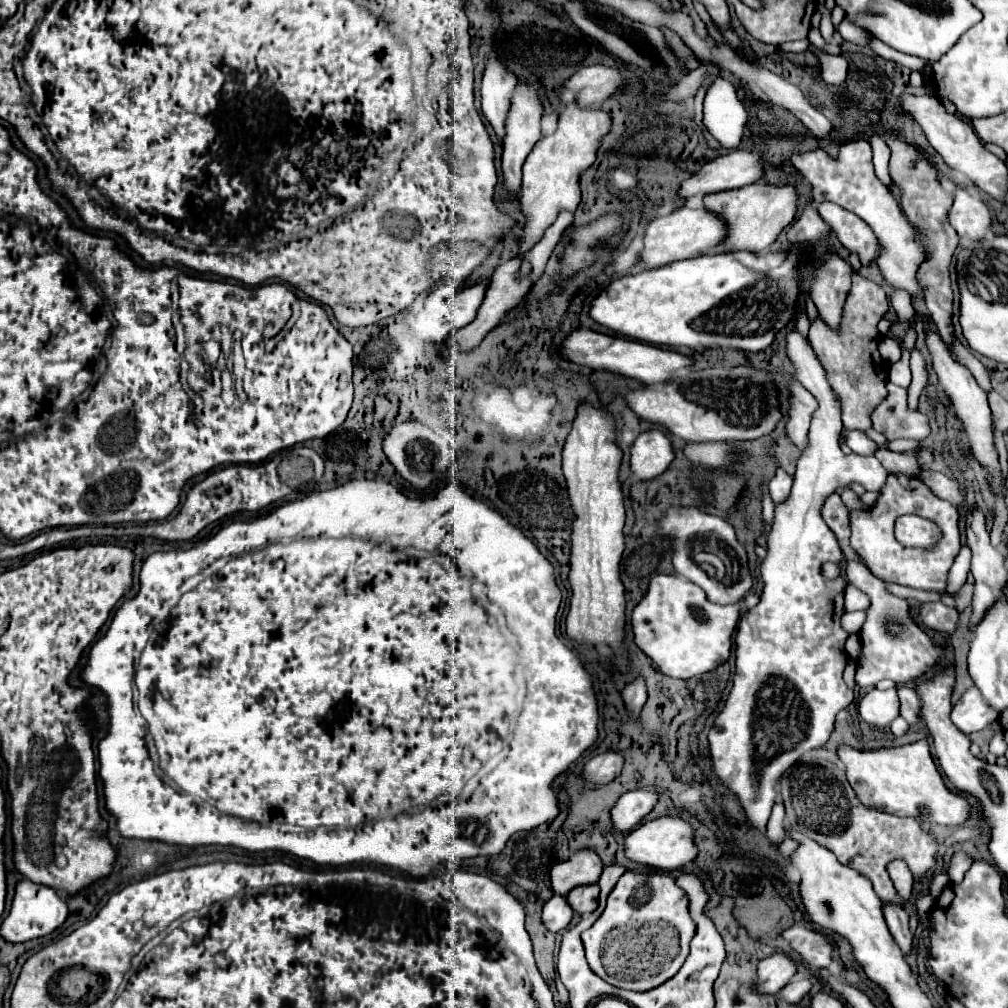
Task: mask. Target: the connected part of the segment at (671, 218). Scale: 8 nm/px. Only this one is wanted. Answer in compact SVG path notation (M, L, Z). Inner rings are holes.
M680 207L672 211L670 215L658 217L652 223L648 223L644 239L642 239L644 249L638 253L638 257L646 269L658 269L674 261L718 253L722 239L724 239L724 223L716 215L712 215L704 207L700 209Z

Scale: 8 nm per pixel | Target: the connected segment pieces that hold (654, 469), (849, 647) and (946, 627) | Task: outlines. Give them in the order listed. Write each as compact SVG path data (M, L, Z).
M652 429L640 433L630 447L630 473L636 481L650 481L666 471L674 459L672 445L664 429Z
M851 634L850 637L846 641L846 652L848 656L853 660L857 660L861 655L861 643L856 634Z
M920 603L918 605L918 619L922 625L936 629L936 631L946 631L954 633L956 623L958 623L958 613L952 607L946 607L944 603Z

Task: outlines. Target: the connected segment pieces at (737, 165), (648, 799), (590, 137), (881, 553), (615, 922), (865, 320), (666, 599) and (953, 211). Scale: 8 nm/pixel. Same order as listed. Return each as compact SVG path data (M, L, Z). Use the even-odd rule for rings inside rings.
M730 151L726 155L718 155L716 159L702 165L700 171L690 175L680 183L676 195L680 199L692 201L710 193L738 189L750 183L756 183L762 177L762 161L752 151Z
M636 789L624 793L610 811L610 821L614 823L614 831L630 833L642 819L652 811L658 801L658 793L654 789Z
M570 103L566 111L558 119L558 129L554 135L542 137L526 158L522 167L522 184L520 189L521 213L526 219L522 237L518 239L518 253L516 257L522 259L518 269L518 277L526 277L530 271L530 263L524 259L530 247L546 229L556 221L560 211L576 211L580 203L580 187L578 177L582 169L588 169L596 159L596 149L600 145L602 135L610 129L610 117L602 111L586 111L580 109L576 103ZM530 211L530 213L528 213Z
M890 475L880 489L880 497L868 509L852 509L850 511L850 545L852 549L866 561L868 569L878 575L878 579L906 585L922 591L944 591L948 569L954 563L954 557L960 551L960 531L958 531L958 509L944 499L938 499L926 483L910 477L910 475ZM912 513L924 517L938 525L940 535L932 549L920 547L904 547L894 537L894 521L896 517Z
M626 871L618 879L616 887L608 895L608 905L604 913L588 931L582 933L586 961L590 969L606 983L628 991L650 991L666 983L670 977L674 977L686 961L688 943L692 937L694 937L694 921L690 919L688 913L688 897L680 887L676 887L676 881L660 873L642 875L632 871Z
M852 271L852 287L842 307L842 323L838 329L826 327L826 321L818 315L810 323L808 339L818 353L832 389L842 401L842 421L846 429L868 429L870 411L886 397L888 373L884 373L884 359L878 353L880 335L876 331L878 321L888 311L888 297L880 285Z
M678 573L656 575L648 591L632 609L632 629L636 645L656 663L656 667L674 679L690 679L722 665L732 647L732 635L740 617L740 603L710 603L706 593Z
M956 187L954 203L948 213L948 223L962 239L978 241L986 235L990 227L990 211L978 197L970 195L964 187Z

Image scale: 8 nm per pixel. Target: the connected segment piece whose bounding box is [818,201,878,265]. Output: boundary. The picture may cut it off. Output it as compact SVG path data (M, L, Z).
M830 201L820 203L818 213L832 227L832 231L842 241L842 245L848 251L856 251L860 255L862 265L868 265L870 261L874 261L874 255L878 251L878 241L872 229L858 215Z

